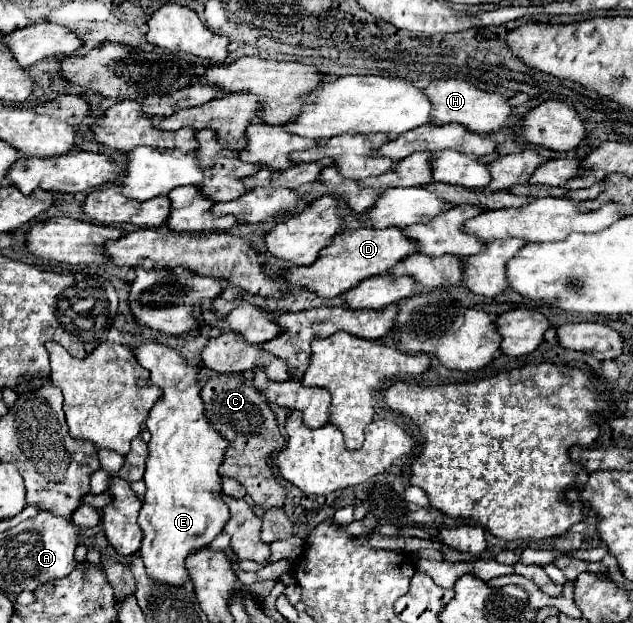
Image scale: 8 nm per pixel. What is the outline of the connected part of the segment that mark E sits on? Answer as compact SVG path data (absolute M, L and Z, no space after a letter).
M147 341L137 347L133 347L133 353L137 361L151 373L149 383L161 387L163 395L155 403L155 407L149 411L147 417L147 429L151 431L151 441L149 441L149 457L147 457L147 471L145 471L145 501L139 513L139 525L143 529L143 545L139 549L139 555L145 561L149 577L157 581L165 581L169 585L183 585L189 579L189 573L185 569L185 557L201 547L207 547L217 533L223 531L227 519L229 519L229 509L227 505L217 497L221 493L219 485L219 465L223 461L227 441L209 425L209 419L205 417L205 407L201 401L201 385L197 383L197 367L189 365L187 359L177 353L173 347Z

